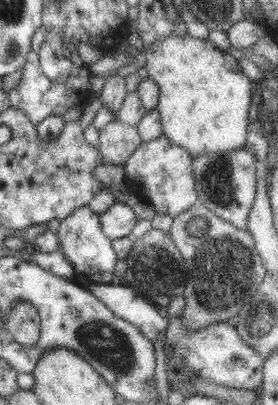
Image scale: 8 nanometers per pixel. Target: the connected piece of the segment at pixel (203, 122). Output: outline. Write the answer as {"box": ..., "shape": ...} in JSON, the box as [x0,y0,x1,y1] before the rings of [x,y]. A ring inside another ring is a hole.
{"box":[144,34,254,158],"shape":[[[173,34],[152,46],[145,46],[144,56],[149,76],[160,85],[157,110],[162,116],[165,136],[173,144],[182,146],[195,158],[204,153],[220,154],[246,147],[254,82],[242,72],[238,59],[218,48],[209,38],[199,39],[189,34]]]}

